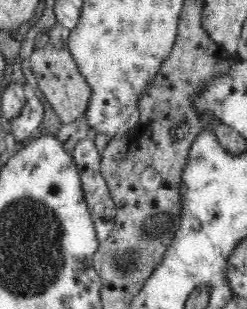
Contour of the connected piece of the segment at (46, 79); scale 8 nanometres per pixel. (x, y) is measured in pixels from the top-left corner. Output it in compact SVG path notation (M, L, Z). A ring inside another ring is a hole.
M48 44L42 50L34 50L30 56L30 68L43 93L43 98L50 102L50 106L62 123L74 122L84 114L91 97L91 88L80 74L75 60L66 48Z

